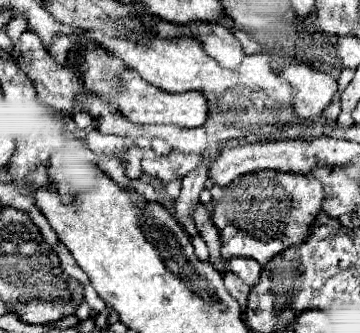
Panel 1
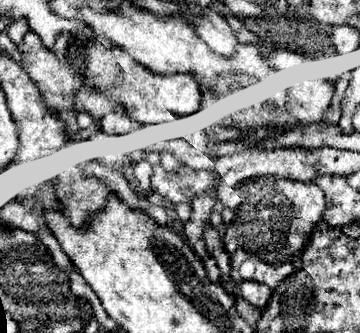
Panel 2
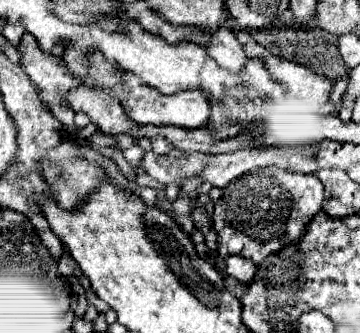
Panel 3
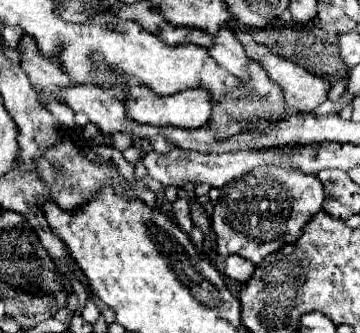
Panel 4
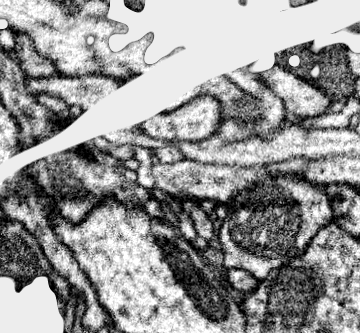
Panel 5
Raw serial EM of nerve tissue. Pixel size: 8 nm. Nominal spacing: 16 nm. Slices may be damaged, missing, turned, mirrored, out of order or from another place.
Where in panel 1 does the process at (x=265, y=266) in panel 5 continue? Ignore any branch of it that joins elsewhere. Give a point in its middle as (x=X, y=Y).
(x=263, y=213)

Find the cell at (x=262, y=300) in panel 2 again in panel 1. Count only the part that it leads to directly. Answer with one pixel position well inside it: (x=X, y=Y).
(x=249, y=270)

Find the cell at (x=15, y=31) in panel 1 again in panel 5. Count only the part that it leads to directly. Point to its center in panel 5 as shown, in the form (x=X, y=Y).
(x=7, y=37)

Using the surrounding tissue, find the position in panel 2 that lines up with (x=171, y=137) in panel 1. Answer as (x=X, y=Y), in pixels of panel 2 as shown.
(x=179, y=151)

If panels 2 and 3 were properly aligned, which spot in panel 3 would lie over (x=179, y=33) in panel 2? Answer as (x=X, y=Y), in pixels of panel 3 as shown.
(x=190, y=55)

